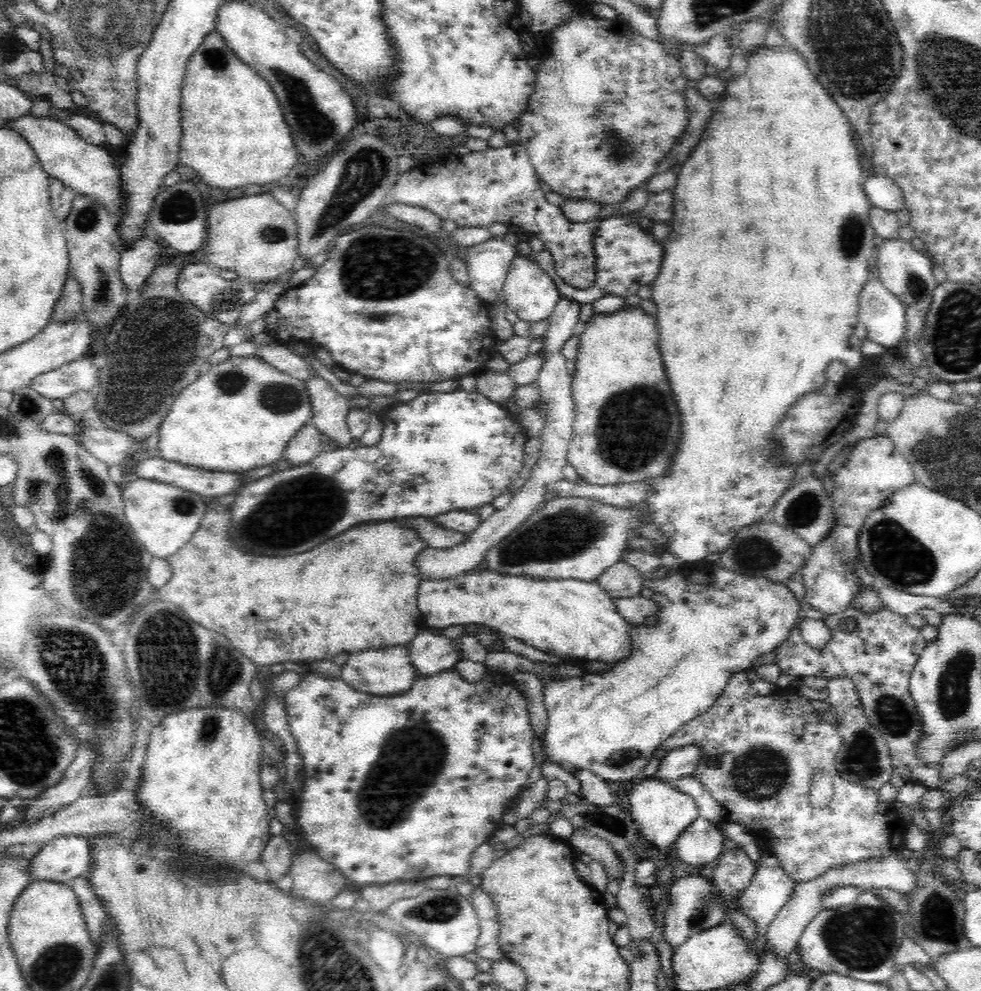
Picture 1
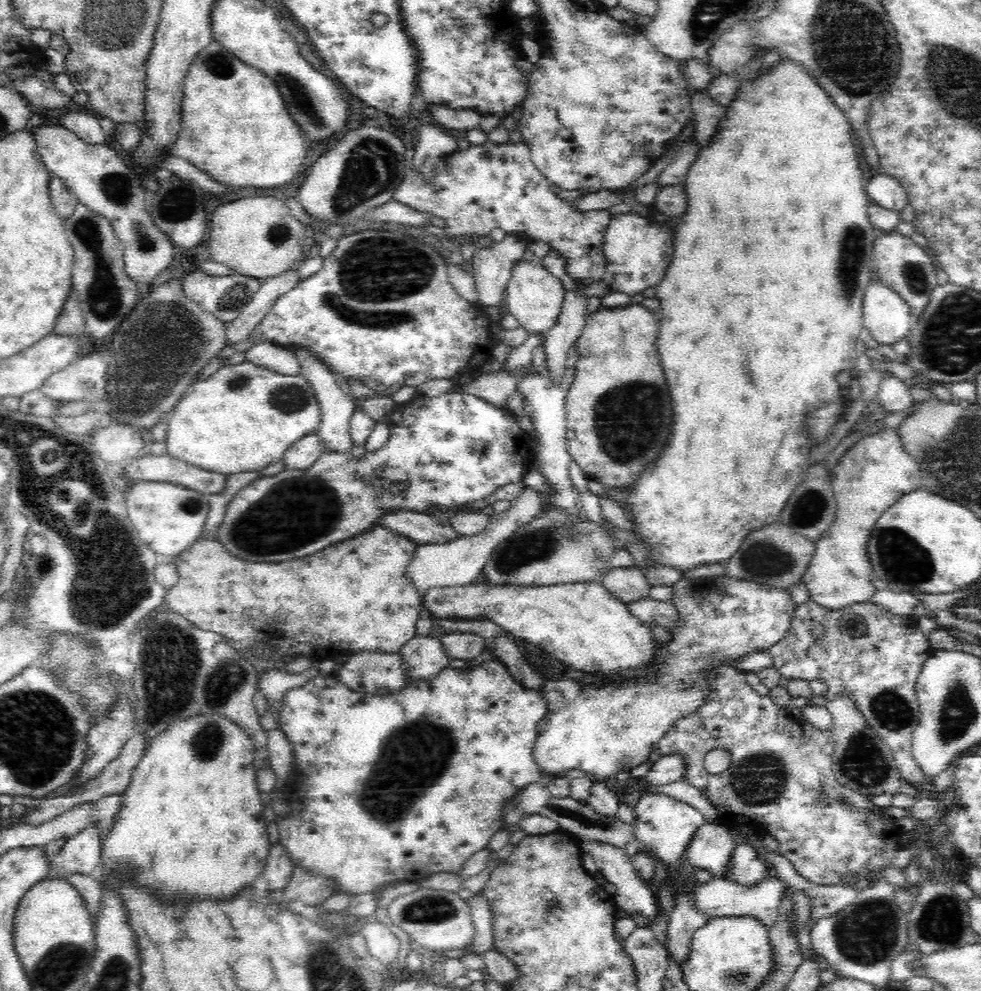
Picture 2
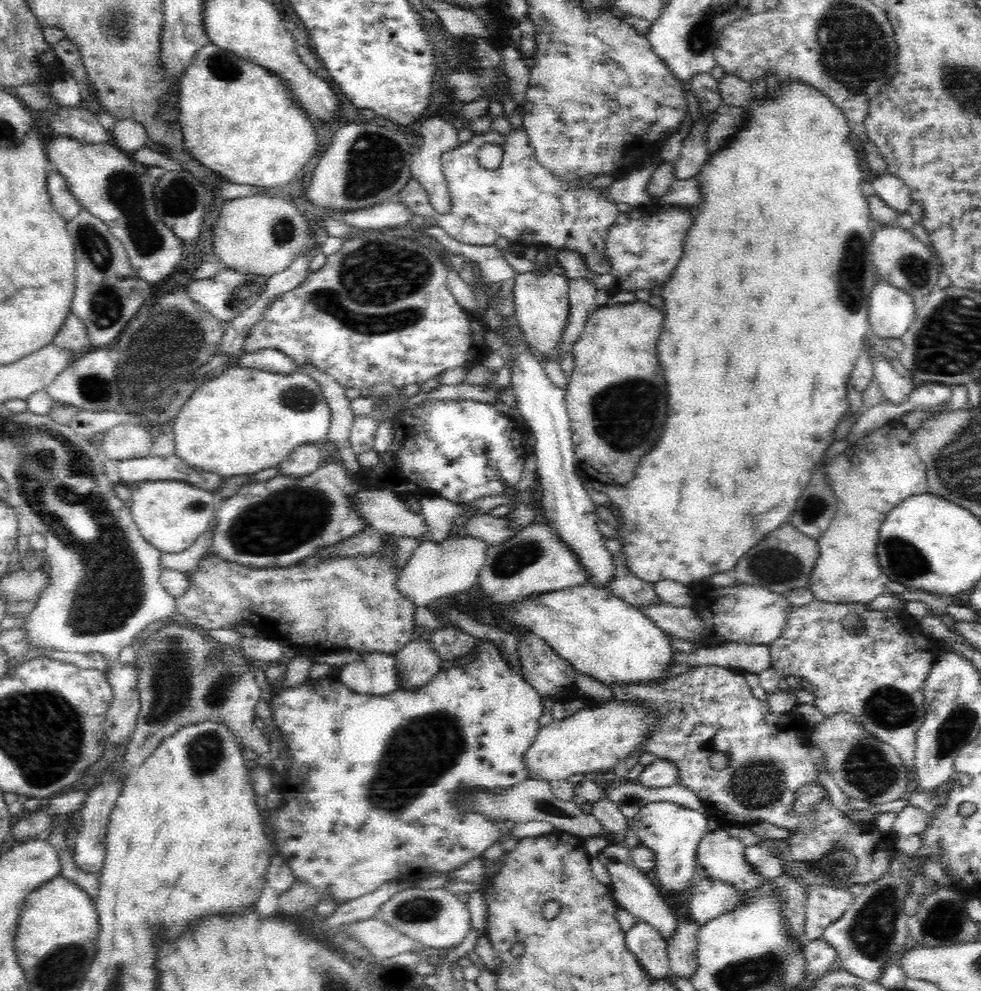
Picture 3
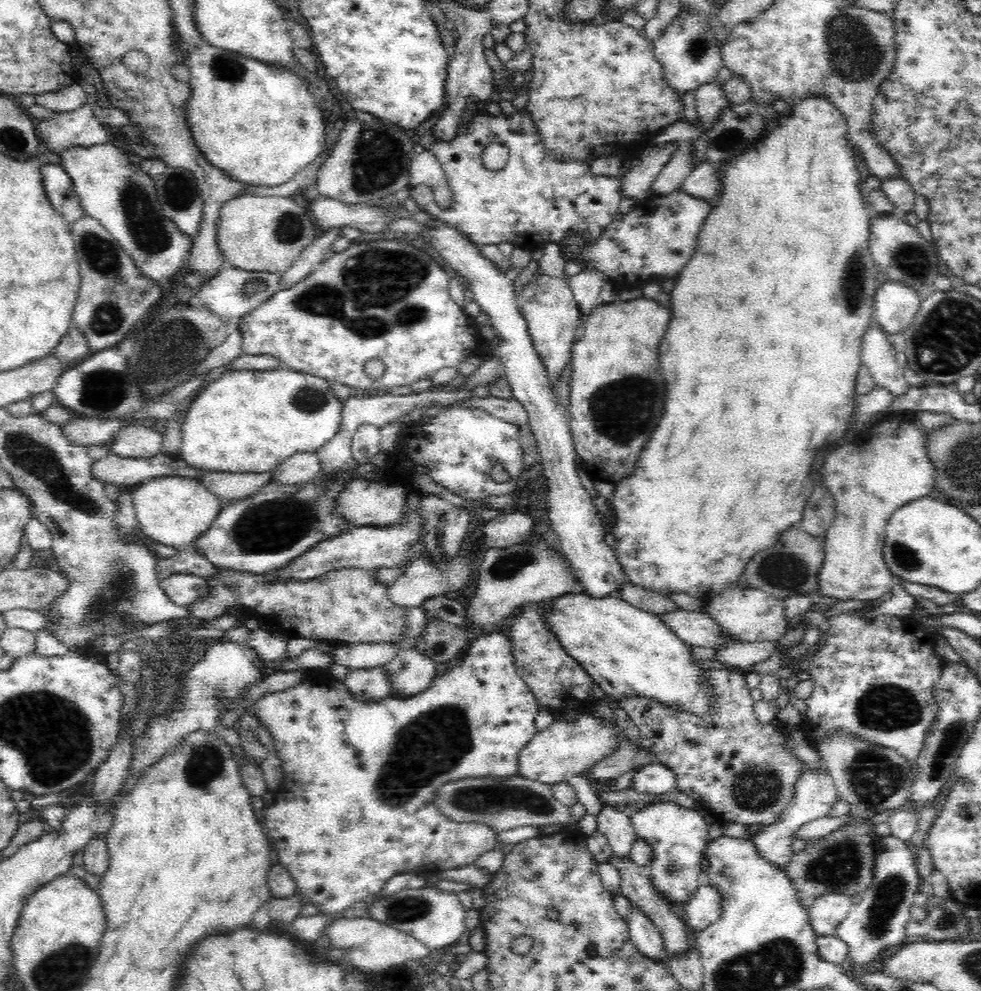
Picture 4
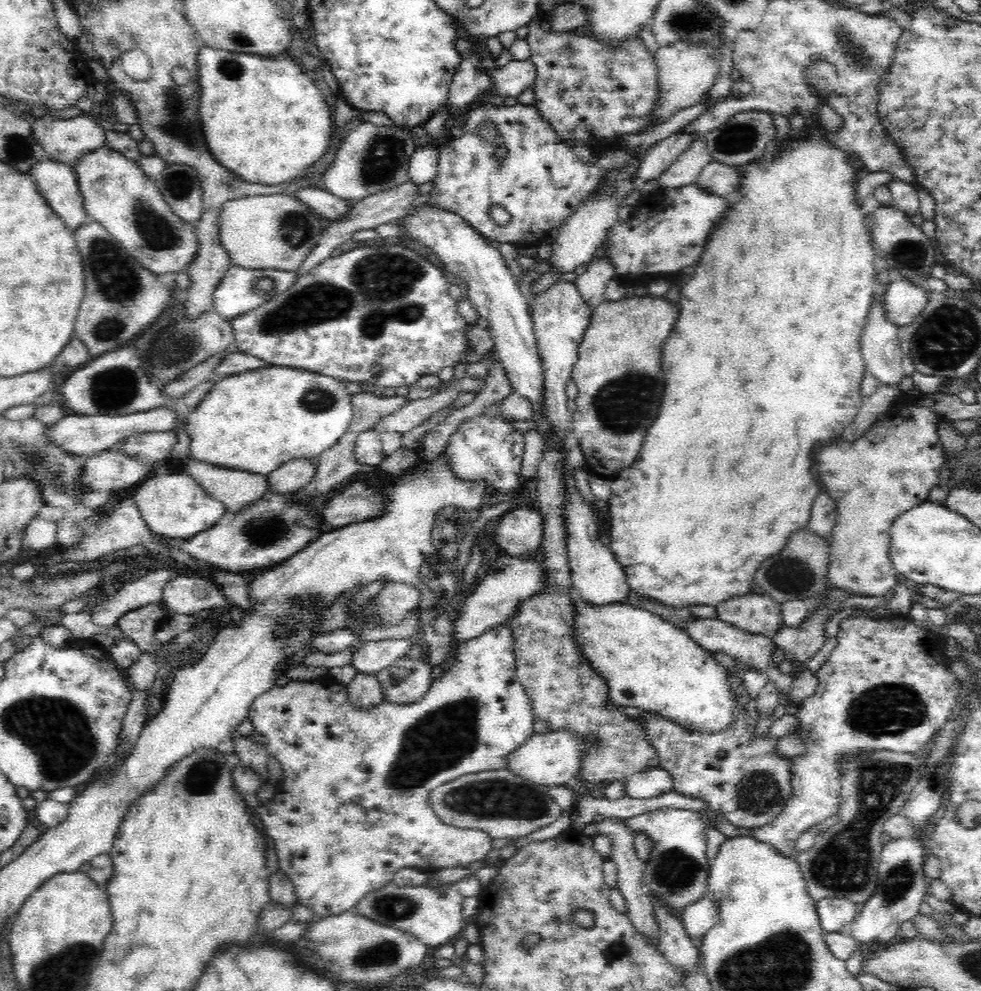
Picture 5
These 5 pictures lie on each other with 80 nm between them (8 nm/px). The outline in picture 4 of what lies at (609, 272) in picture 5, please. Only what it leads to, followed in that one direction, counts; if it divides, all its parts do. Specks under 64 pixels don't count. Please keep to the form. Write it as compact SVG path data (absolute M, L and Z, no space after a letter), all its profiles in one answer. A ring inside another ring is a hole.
M588 269L568 278L570 288L574 291L574 298L580 313L582 313L582 324L586 317L605 302L600 298L602 286L607 281L608 276L598 269Z

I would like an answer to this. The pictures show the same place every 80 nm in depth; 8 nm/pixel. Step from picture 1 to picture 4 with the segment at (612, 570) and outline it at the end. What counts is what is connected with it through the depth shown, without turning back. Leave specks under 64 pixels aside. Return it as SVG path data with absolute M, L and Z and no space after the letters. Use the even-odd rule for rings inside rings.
M629 581L622 584L622 588L616 594L620 599L629 602L636 608L654 613L655 615L664 612L674 612L680 610L678 604L667 596L662 596L653 590L648 590L643 586L636 586Z

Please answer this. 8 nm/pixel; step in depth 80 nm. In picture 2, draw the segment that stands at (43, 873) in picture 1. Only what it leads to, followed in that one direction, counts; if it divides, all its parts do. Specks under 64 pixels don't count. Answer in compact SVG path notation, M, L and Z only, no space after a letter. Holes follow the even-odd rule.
M88 825L73 837L68 837L60 852L50 859L48 878L62 877L66 879L68 873L87 873L96 870L100 864L103 839L100 829L96 825Z

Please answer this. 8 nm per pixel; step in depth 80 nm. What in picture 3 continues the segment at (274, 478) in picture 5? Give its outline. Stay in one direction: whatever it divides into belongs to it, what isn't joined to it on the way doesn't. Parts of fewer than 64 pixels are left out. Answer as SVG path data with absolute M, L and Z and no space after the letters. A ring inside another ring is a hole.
M320 442L296 448L279 466L280 475L296 479L312 474L324 461L325 455Z

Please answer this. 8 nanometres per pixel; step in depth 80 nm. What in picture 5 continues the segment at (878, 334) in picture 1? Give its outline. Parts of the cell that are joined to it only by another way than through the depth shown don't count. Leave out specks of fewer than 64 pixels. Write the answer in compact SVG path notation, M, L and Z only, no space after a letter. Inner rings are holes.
M894 277L882 289L884 290L882 301L884 301L886 317L901 327L912 324L931 300L924 287L904 277Z

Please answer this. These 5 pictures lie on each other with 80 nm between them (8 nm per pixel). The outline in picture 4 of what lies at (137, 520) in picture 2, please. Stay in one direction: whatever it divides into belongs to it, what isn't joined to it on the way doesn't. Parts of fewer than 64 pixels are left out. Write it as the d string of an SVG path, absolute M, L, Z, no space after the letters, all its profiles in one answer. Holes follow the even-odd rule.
M167 476L144 481L131 493L136 509L136 521L146 537L161 545L182 549L193 542L213 525L223 502L212 495L200 482L184 476Z

